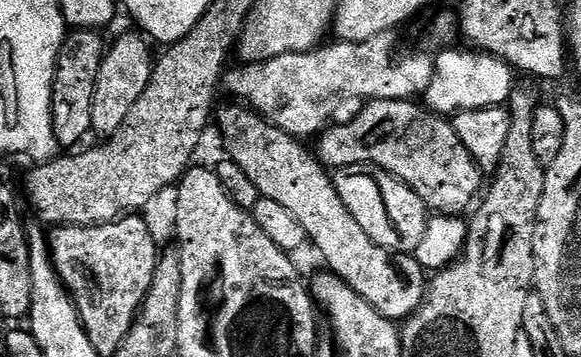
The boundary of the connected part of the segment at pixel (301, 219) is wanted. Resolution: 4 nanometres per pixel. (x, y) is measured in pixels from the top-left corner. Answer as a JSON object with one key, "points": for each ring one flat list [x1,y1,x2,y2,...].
{"points":[[241,103,230,104,234,105,226,105,223,109,221,106,217,110,216,125,218,121,222,141,230,152,227,153,229,160,235,161,240,171,244,171,244,175,248,175,248,179,256,183,259,198,280,203,280,207,284,207,286,215,294,220,294,224,305,231,309,244,312,243,318,248,319,255,326,260,325,268,340,279,344,279,344,283,348,283,348,287,352,287,352,291,356,291,356,295,363,297,369,305,376,307,380,315,384,315,392,322,402,323,422,308,422,302,426,300,428,292,428,273,423,269,417,256,409,253,391,253,389,249,372,243,372,239,364,235,364,227,360,227,360,223,352,219,352,211,344,207,344,199,340,199,336,191,333,176,311,150,309,153,302,146,305,144,299,138,290,137,284,131,280,131,280,127,266,121,253,109]]}

